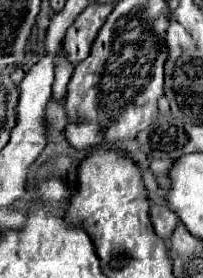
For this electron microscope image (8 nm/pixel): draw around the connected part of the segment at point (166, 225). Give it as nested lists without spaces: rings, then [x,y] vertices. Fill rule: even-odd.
[[[151,206],[149,208],[149,216],[151,216],[151,222],[153,222],[155,234],[159,238],[163,238],[163,240],[169,240],[175,224],[179,222],[177,214],[171,212],[167,206]]]

